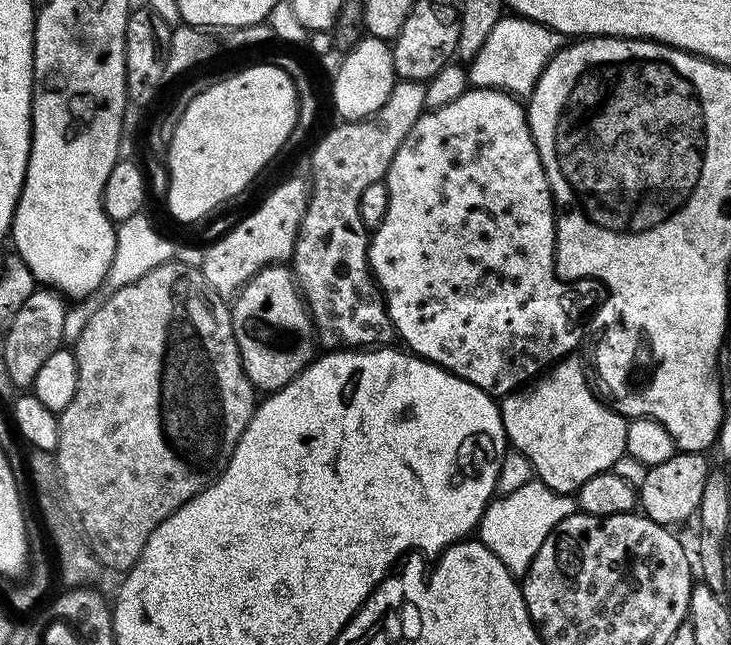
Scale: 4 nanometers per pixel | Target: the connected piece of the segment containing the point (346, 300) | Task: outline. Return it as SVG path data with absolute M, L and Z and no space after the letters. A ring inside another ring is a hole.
M397 79L395 86L390 90L390 98L386 98L384 105L382 105L373 116L369 116L367 120L337 123L337 128L330 129L329 132L317 142L316 149L312 152L310 195L308 198L308 205L304 211L304 217L300 223L300 229L296 235L296 245L292 251L290 267L296 277L297 284L300 286L300 294L304 297L304 303L307 304L309 312L312 313L312 323L314 325L315 335L318 337L319 343L323 345L325 349L363 350L369 346L388 346L393 343L394 329L392 326L392 319L388 316L388 307L384 305L384 294L376 284L376 278L372 275L372 270L368 266L368 242L370 239L370 229L368 229L362 222L362 218L358 214L358 202L362 198L362 190L366 190L366 186L371 186L373 182L384 180L385 177L387 177L390 162L394 158L394 154L398 154L398 146L402 146L402 138L406 138L406 134L410 134L410 130L414 127L414 122L418 122L418 118L427 108L426 90L421 81Z

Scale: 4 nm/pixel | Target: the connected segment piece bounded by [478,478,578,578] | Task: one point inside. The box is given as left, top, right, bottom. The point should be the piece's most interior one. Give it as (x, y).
(513, 527)

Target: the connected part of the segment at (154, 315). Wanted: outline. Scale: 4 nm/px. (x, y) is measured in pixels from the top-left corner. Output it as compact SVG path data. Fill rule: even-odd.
M169 262L150 270L150 274L142 274L138 282L130 282L115 289L111 295L101 308L97 307L93 311L81 336L74 343L78 362L78 390L74 390L70 406L66 406L66 410L59 413L58 446L54 455L67 503L92 548L92 553L99 558L105 569L113 568L114 571L120 572L119 574L124 574L134 566L134 562L138 562L150 534L154 534L156 527L204 491L223 472L228 459L232 457L232 451L236 449L236 444L250 422L252 413L256 411L258 392L249 382L242 366L232 325L231 307L226 303L225 297L217 296L213 292L199 268Z

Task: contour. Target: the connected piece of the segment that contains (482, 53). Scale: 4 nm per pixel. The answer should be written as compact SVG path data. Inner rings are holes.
M505 14L498 22L498 26L490 30L482 50L478 50L476 57L467 65L468 83L473 88L496 88L500 92L508 92L517 98L527 98L532 95L534 86L542 70L546 70L550 58L554 58L554 54L565 47L565 44L566 37L560 32L555 32L550 26L539 24L537 20L527 20L525 16Z

